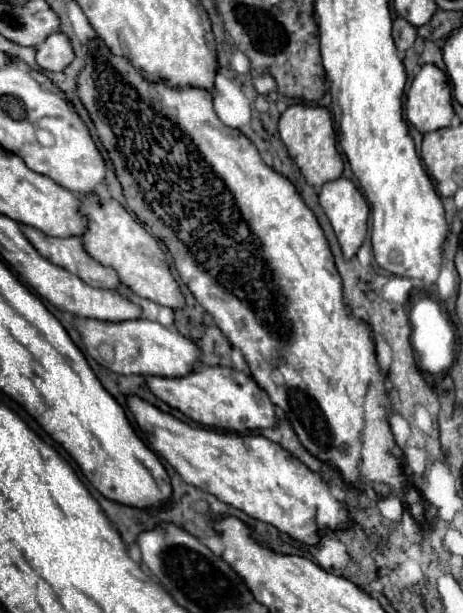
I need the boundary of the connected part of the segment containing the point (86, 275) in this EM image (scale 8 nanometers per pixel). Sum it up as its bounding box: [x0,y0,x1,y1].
[23,226,121,290]

